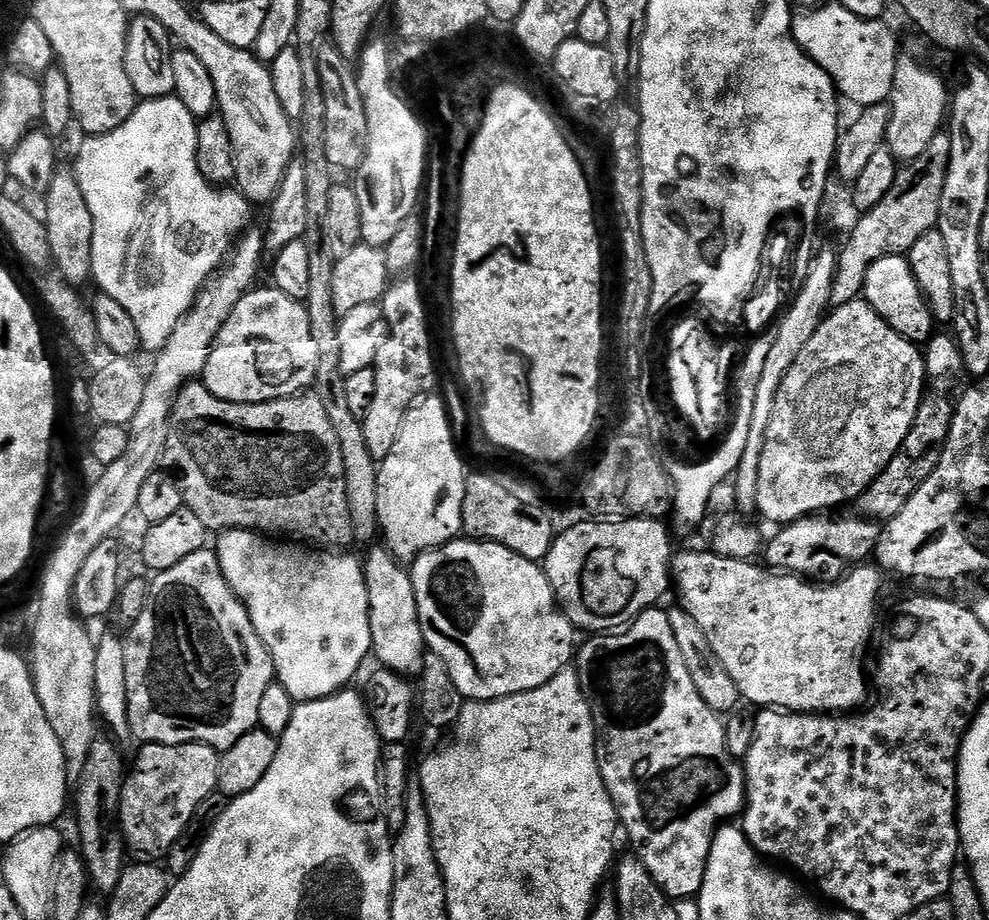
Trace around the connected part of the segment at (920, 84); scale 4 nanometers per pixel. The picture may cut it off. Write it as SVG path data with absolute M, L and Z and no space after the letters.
M901 55L896 61L894 70L894 87L890 97L890 122L886 147L894 153L897 161L907 162L918 158L926 151L936 135L945 127L950 107L950 88L936 72L931 72L920 60L912 56Z

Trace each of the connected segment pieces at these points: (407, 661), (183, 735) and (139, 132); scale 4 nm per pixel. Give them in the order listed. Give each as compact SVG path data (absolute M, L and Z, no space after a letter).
M383 546L369 547L366 553L368 557L363 557L362 563L368 591L371 655L374 660L376 656L380 668L389 668L391 672L397 672L405 678L419 677L426 645L418 618L418 598L414 598L411 571Z
M211 547L198 550L178 562L178 566L151 577L147 603L126 634L128 730L140 739L141 745L205 744L223 750L257 727L258 705L266 686L274 682L276 668L268 647L254 630L248 608L226 582Z
M174 94L157 100L146 100L137 103L134 114L118 130L105 136L87 137L83 141L85 144L81 146L80 153L76 156L76 164L74 163L76 181L82 190L82 198L86 198L86 206L90 206L90 214L94 218L92 280L100 287L97 289L103 295L114 298L114 302L118 302L118 306L122 306L122 310L130 314L130 319L134 321L134 326L138 330L141 345L145 349L149 348L149 353L152 354L162 351L166 342L170 342L170 334L174 334L174 326L182 322L184 316L194 306L196 296L204 289L204 285L220 271L224 261L228 259L228 253L232 251L236 241L249 227L248 219L251 218L253 212L247 198L239 190L233 190L228 186L219 188L209 184L206 178L202 178L196 161L197 127L196 117L190 114L190 110L186 110L186 106L182 106L182 102Z

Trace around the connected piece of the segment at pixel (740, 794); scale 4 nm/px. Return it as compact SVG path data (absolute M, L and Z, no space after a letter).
M663 607L648 608L641 612L637 620L633 620L627 628L615 634L596 634L584 645L579 645L574 656L576 677L584 691L586 702L592 711L596 723L598 739L596 742L596 760L600 764L600 773L606 782L606 790L616 807L618 824L621 829L628 831L628 840L632 843L631 851L646 866L650 878L654 878L656 885L668 896L669 900L690 900L700 895L700 887L706 874L708 855L716 829L725 822L732 822L744 811L744 798L748 795L744 785L744 769L739 759L733 758L726 750L724 741L725 721L706 702L702 702L702 694L694 690L694 681L686 671L686 662L682 662L682 654L678 651L678 642L674 642L674 630L670 630L668 613Z

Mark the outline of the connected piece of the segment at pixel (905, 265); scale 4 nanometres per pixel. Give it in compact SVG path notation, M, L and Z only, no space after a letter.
M907 255L878 258L870 270L866 270L866 282L862 293L868 305L887 322L902 338L917 346L927 345L934 335L932 311L918 286L914 272L910 270Z

